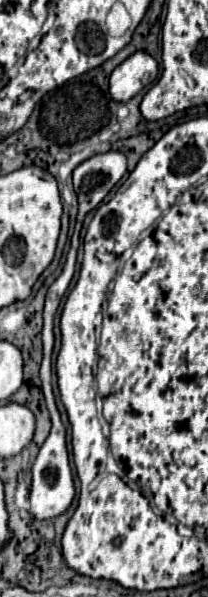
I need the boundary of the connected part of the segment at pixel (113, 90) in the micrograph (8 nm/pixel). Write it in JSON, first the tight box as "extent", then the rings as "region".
{"extent":[110,51,158,101],"region":[[[136,51],[120,63],[110,75],[110,97],[114,101],[130,101],[136,93],[148,87],[158,75],[158,63],[144,51]]]}

